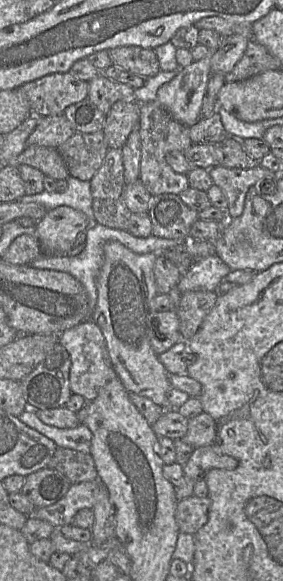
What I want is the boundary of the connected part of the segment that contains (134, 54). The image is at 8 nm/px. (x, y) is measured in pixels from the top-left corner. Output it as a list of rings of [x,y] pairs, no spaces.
[[[123,46],[106,50],[110,53],[112,64],[137,76],[149,78],[161,69],[153,49],[138,46]]]

